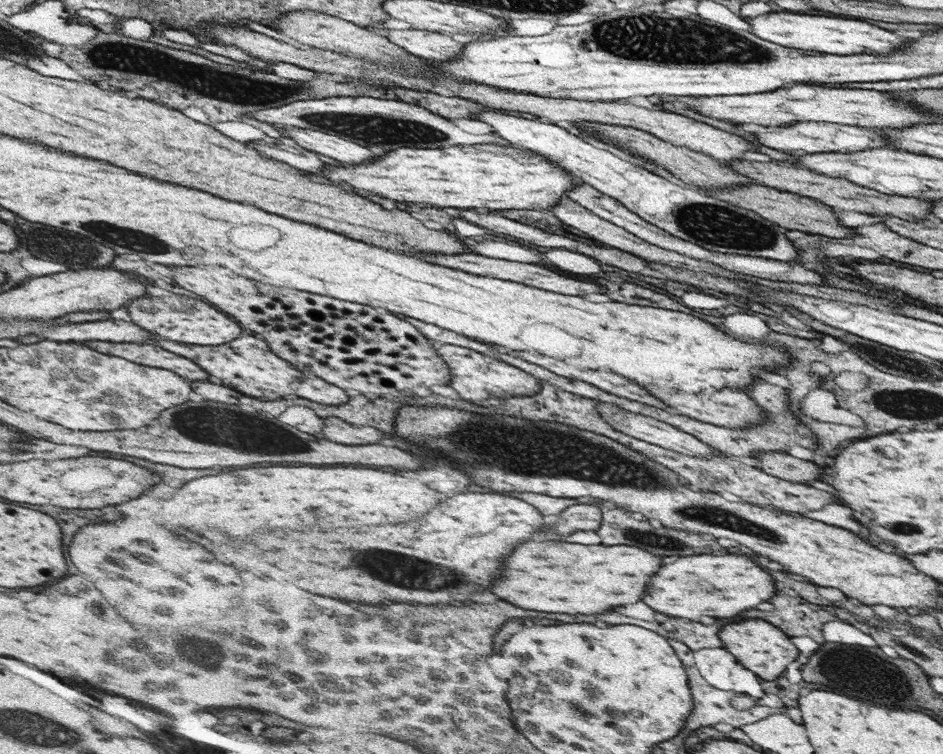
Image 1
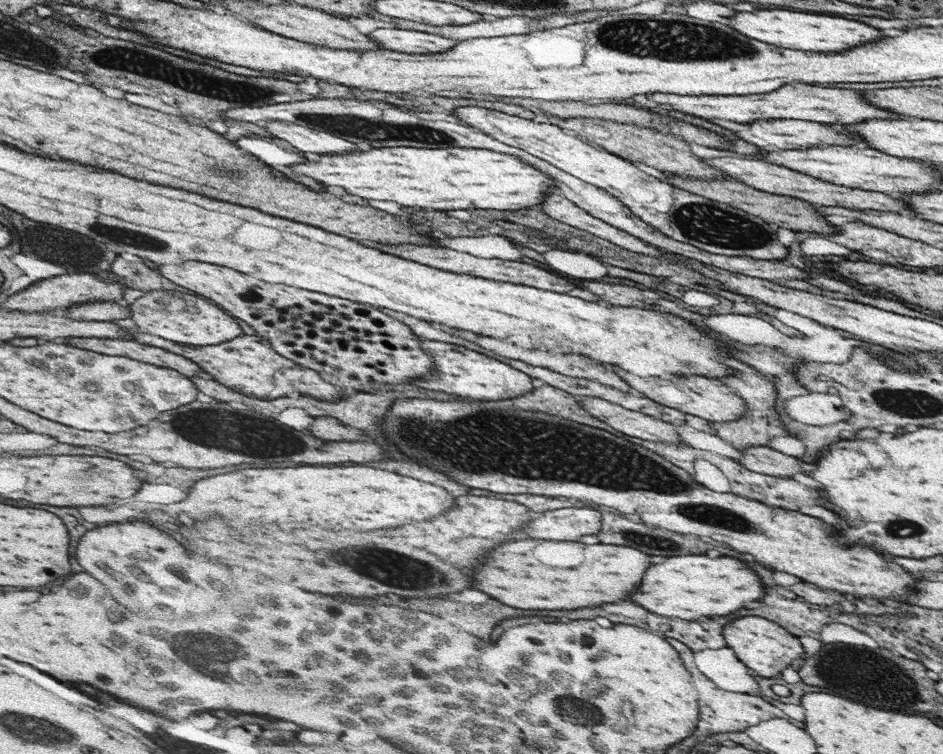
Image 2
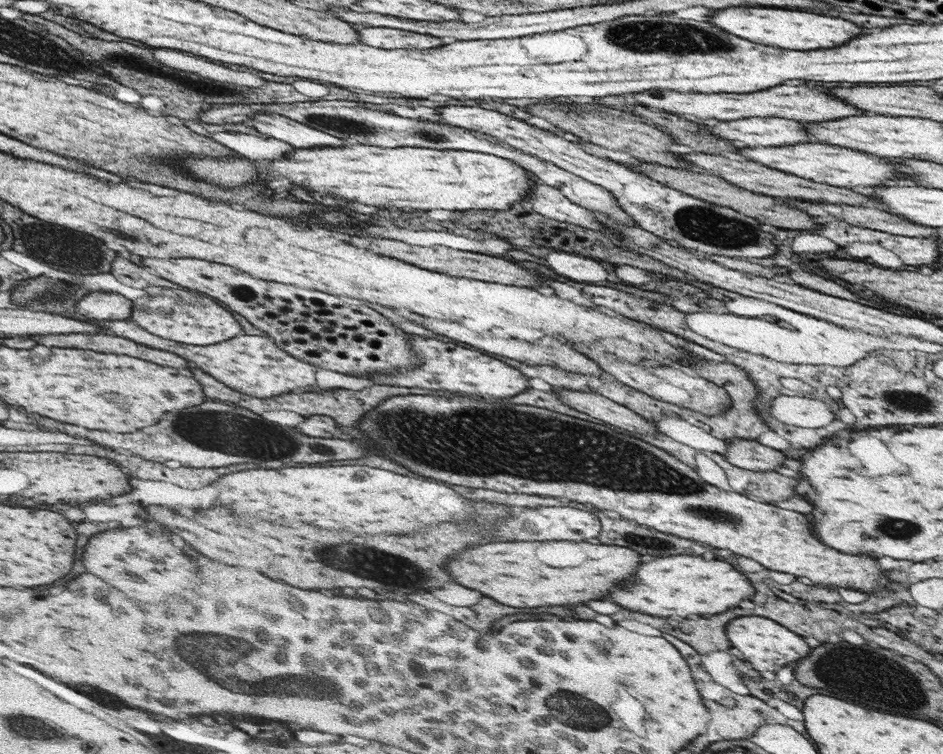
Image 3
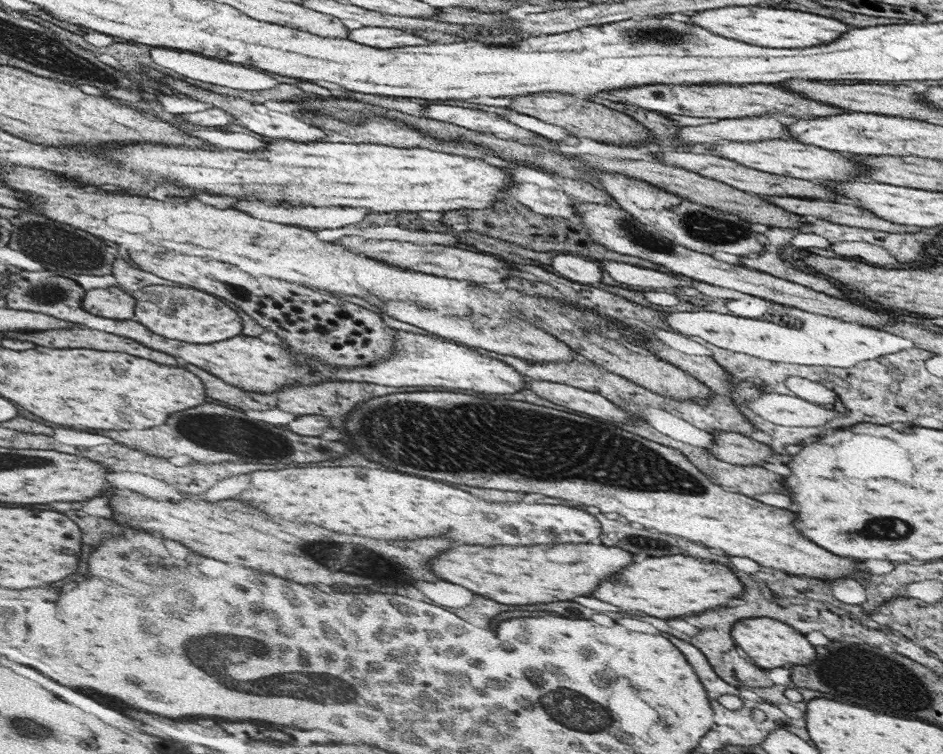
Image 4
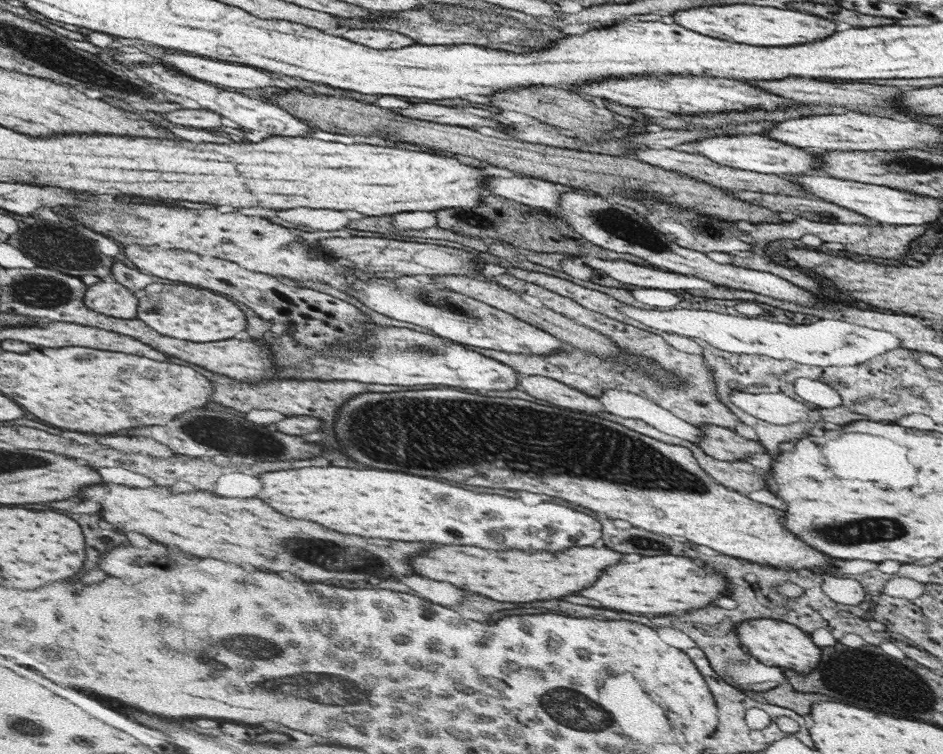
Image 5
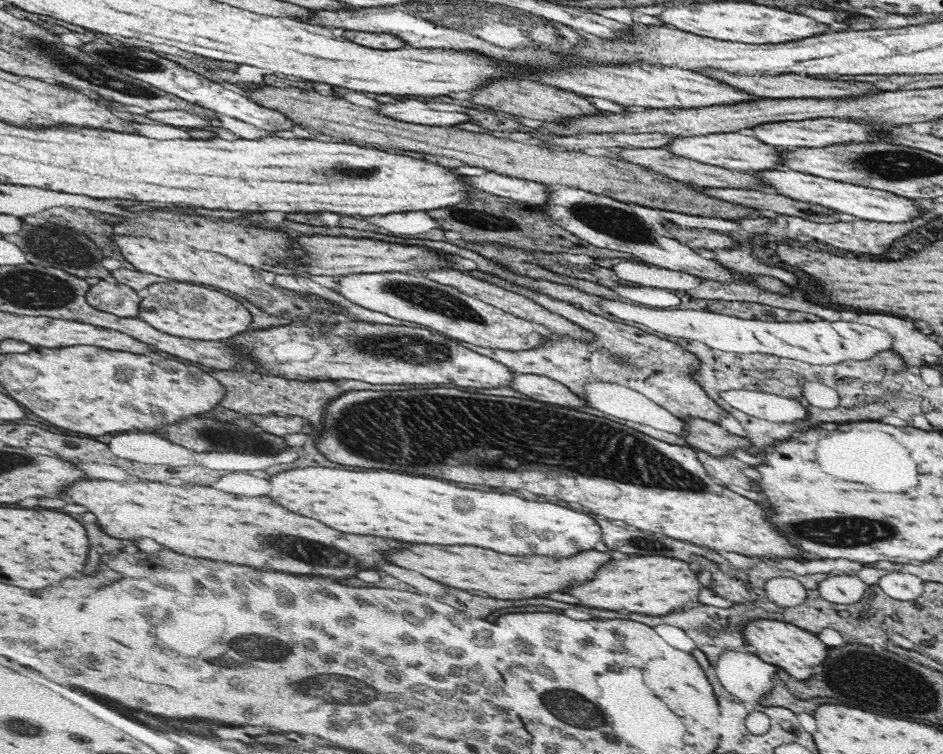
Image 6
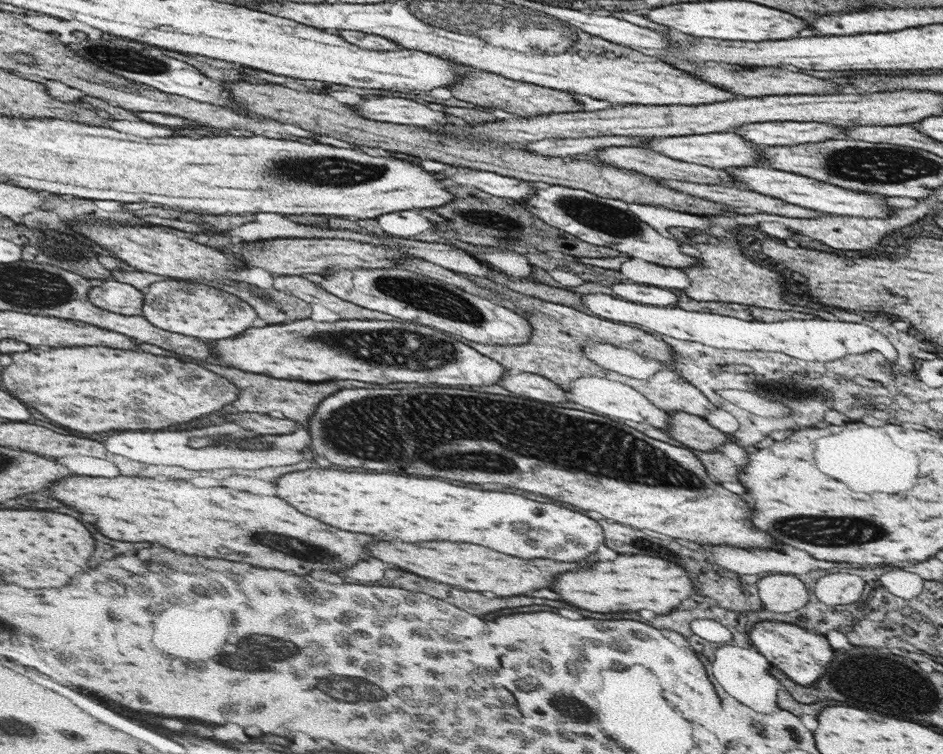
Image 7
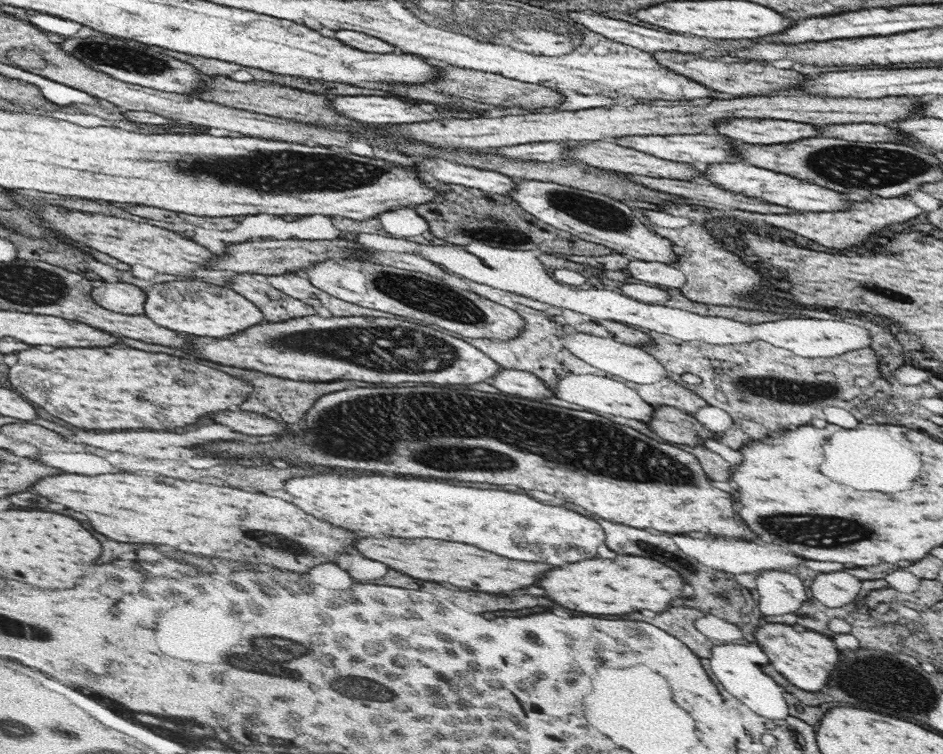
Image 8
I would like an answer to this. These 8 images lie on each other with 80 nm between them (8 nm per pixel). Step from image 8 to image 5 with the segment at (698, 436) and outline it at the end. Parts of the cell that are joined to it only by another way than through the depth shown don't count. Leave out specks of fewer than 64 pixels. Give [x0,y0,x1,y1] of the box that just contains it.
[696,424,764,462]

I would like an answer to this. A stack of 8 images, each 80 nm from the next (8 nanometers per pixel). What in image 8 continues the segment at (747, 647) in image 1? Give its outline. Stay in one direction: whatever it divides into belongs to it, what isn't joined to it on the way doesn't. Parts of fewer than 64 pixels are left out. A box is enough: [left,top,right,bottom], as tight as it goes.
[751,624,838,692]

